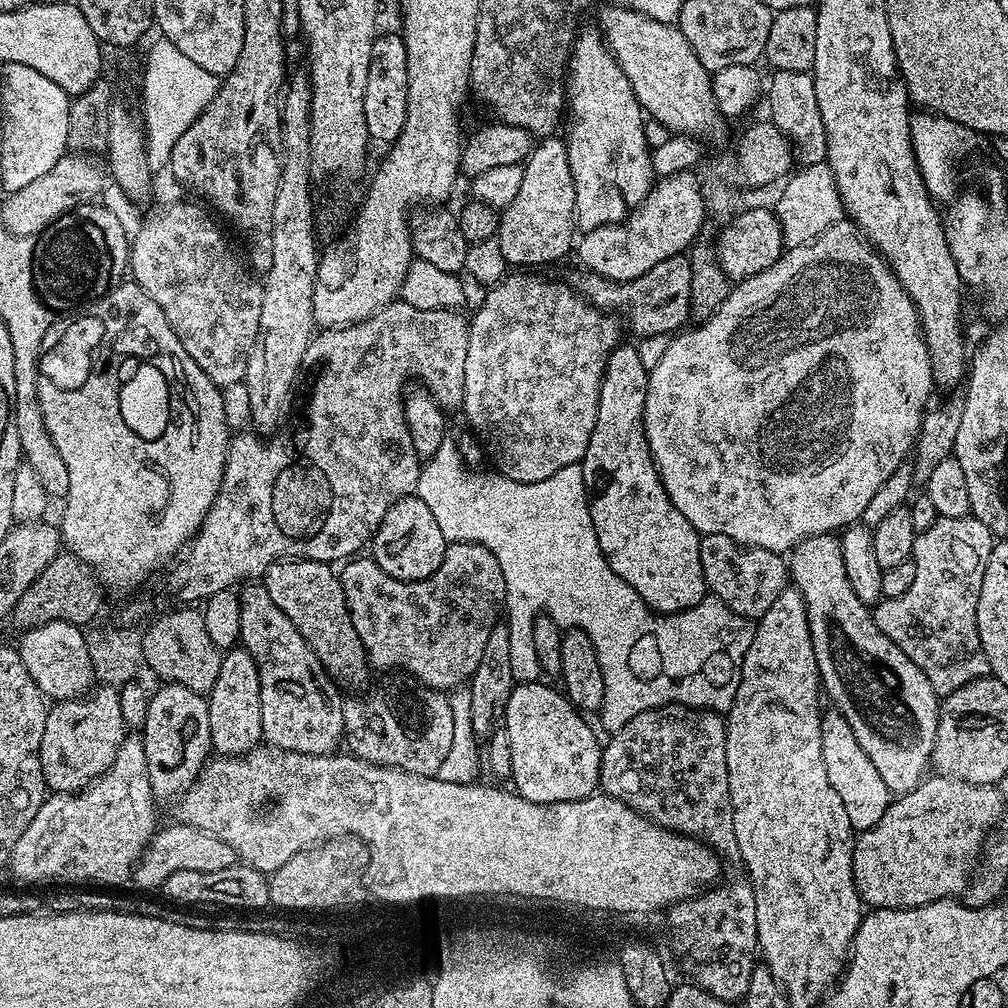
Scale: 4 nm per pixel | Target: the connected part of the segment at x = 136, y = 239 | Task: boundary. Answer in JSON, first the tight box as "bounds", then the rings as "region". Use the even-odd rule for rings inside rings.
{"bounds":[130,204,264,389],"region":[[[196,204],[160,208],[130,240],[131,279],[166,314],[178,342],[198,362],[202,374],[221,389],[239,385],[258,334],[264,285],[232,253],[220,228]]]}

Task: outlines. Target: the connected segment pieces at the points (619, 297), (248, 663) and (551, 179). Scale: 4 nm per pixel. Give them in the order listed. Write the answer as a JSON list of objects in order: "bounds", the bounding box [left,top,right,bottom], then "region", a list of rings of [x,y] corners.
[{"bounds":[574,254,692,336],"region":[[[681,254],[665,258],[658,266],[650,266],[646,274],[614,286],[613,281],[595,274],[584,274],[574,287],[585,300],[601,310],[616,310],[624,307],[628,328],[636,336],[664,336],[676,334],[689,323],[692,303],[690,302],[690,262]]]},{"bounds":[207,646,262,756],"region":[[[233,646],[221,655],[218,682],[207,693],[210,710],[210,738],[213,753],[243,756],[262,740],[262,690],[254,658],[242,646]]]},{"bounds":[495,134,576,266],"region":[[[553,134],[541,139],[532,149],[524,161],[522,186],[510,206],[500,212],[500,228],[495,239],[498,246],[502,246],[502,256],[506,258],[509,266],[516,264],[552,264],[564,255],[571,253],[574,248],[574,221],[576,219],[576,199],[574,198],[574,178],[570,174],[570,158],[566,154],[564,140]]]}]

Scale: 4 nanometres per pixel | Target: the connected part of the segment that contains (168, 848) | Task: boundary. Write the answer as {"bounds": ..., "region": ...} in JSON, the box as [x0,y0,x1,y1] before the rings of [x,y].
{"bounds":[134,822,237,889],"region":[[[172,822],[169,828],[161,827],[148,843],[134,869],[134,884],[140,888],[159,889],[174,874],[174,870],[222,870],[237,863],[236,852],[222,838],[196,826]]]}

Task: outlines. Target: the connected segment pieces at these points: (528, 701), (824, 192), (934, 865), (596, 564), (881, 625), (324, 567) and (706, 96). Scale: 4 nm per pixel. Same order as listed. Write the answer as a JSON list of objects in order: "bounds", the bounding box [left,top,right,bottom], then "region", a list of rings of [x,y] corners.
[{"bounds":[502,682,601,802],"region":[[[520,682],[515,685],[506,702],[502,726],[510,734],[510,777],[515,791],[530,802],[574,802],[597,791],[600,783],[601,741],[596,741],[592,728],[587,724],[580,709],[575,708],[563,691],[555,692],[548,684]]]},{"bounds":[774,163,845,248],"region":[[[827,163],[805,164],[797,167],[783,181],[783,190],[774,205],[774,211],[782,226],[783,240],[788,248],[797,248],[809,244],[818,238],[830,226],[845,219],[844,203],[838,194],[838,186],[834,182],[834,174]]]},{"bounds":[852,774,1006,908],"region":[[[939,774],[921,780],[914,791],[897,795],[880,821],[855,837],[852,877],[860,891],[861,901],[872,908],[920,908],[935,900],[959,897],[967,889],[973,875],[972,860],[979,856],[981,859],[986,844],[984,835],[999,822],[1004,809],[1006,803],[996,786],[971,784]]]},{"bounds":[415,438,754,733],"region":[[[449,438],[442,442],[442,446],[438,446],[434,458],[423,461],[415,495],[419,496],[422,502],[426,502],[427,509],[434,514],[434,519],[438,522],[439,529],[442,530],[442,534],[445,535],[448,542],[454,544],[474,542],[486,546],[486,550],[490,550],[490,554],[494,554],[498,566],[502,566],[502,578],[506,582],[503,607],[506,609],[506,616],[508,612],[506,623],[510,634],[510,667],[516,678],[536,678],[541,675],[538,666],[538,654],[534,654],[532,623],[535,622],[537,616],[545,612],[554,623],[563,626],[565,629],[580,628],[590,638],[604,680],[603,706],[600,711],[600,718],[602,718],[606,731],[609,733],[617,732],[626,722],[630,722],[630,718],[634,718],[651,708],[661,708],[664,704],[685,704],[691,708],[709,708],[710,711],[721,714],[727,714],[732,708],[738,690],[738,682],[740,681],[742,662],[746,658],[746,650],[750,650],[750,642],[754,631],[753,621],[747,616],[734,614],[734,610],[730,610],[722,601],[715,598],[700,600],[692,608],[686,609],[685,612],[673,612],[671,614],[653,612],[634,590],[634,586],[630,586],[630,582],[622,582],[622,578],[618,578],[618,574],[614,574],[614,570],[610,570],[610,566],[598,546],[598,538],[594,534],[594,522],[590,522],[588,492],[584,489],[584,469],[580,464],[562,466],[562,470],[558,470],[558,474],[550,474],[550,478],[542,478],[542,482],[523,484],[516,480],[516,488],[472,488],[472,470],[470,470],[469,465],[465,464],[457,441]]]},{"bounds":[872,514,993,697],"region":[[[970,514],[962,518],[937,516],[932,525],[916,534],[911,559],[914,562],[914,582],[910,585],[910,590],[906,590],[906,594],[898,598],[881,599],[872,608],[872,617],[878,630],[882,630],[882,634],[886,634],[886,638],[890,638],[890,642],[894,642],[894,646],[898,646],[898,650],[902,650],[902,654],[906,654],[906,658],[910,658],[910,662],[914,662],[914,666],[918,666],[918,670],[926,674],[937,697],[946,697],[954,690],[966,686],[966,682],[989,675],[988,665],[983,659],[972,659],[980,652],[976,621],[978,594],[984,564],[988,561],[993,543],[991,530],[982,526],[982,522],[978,522]]]},{"bounds":[262,558,369,686],"region":[[[299,558],[273,560],[263,574],[262,583],[270,598],[274,598],[274,606],[278,606],[282,614],[294,622],[298,634],[302,634],[310,650],[314,650],[318,662],[322,662],[324,671],[337,685],[364,686],[369,683],[368,656],[364,653],[362,638],[358,638],[358,632],[354,630],[346,606],[346,594],[342,590],[337,569],[332,564]]]},{"bounds":[600,6,726,142],"region":[[[619,6],[602,9],[600,24],[604,43],[616,55],[622,74],[630,78],[640,107],[651,119],[662,122],[672,134],[699,138],[704,142],[723,138],[726,120],[716,108],[712,76],[702,62],[698,62],[698,54],[690,50],[690,42],[686,42],[676,24],[658,22]]]}]

